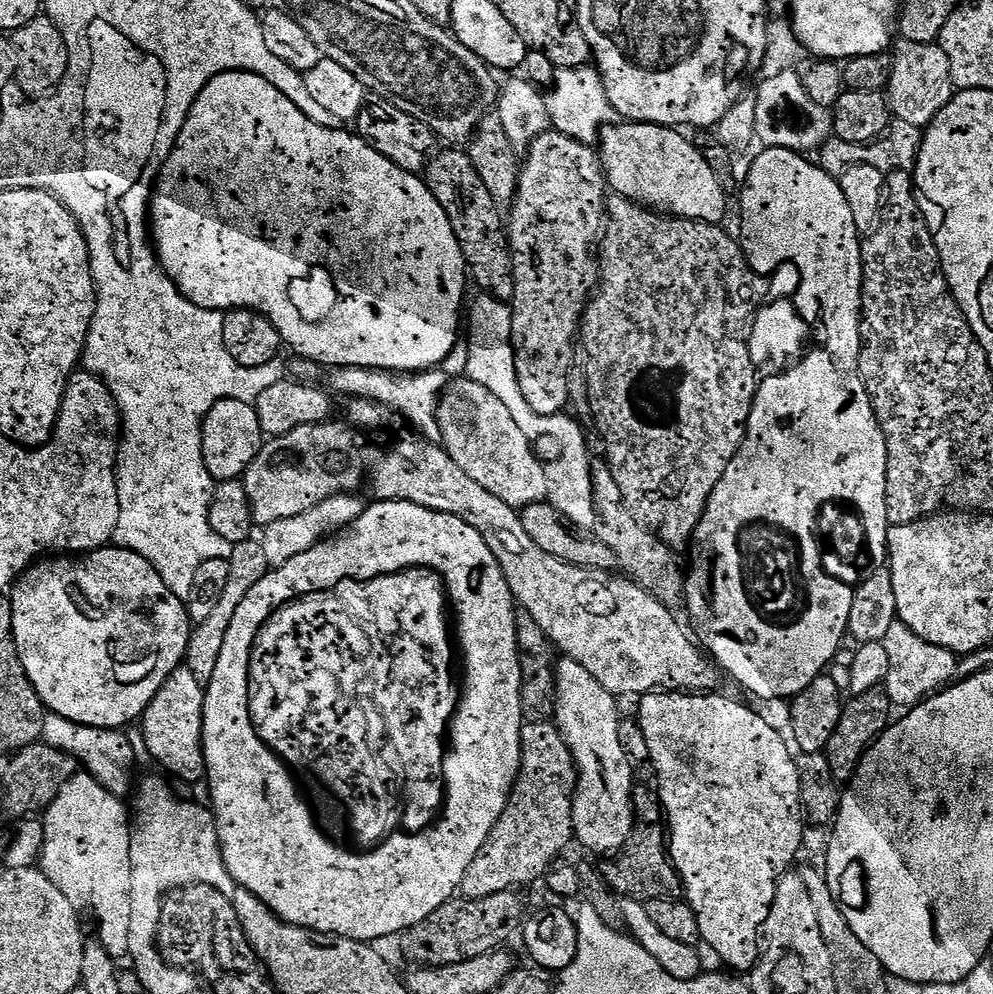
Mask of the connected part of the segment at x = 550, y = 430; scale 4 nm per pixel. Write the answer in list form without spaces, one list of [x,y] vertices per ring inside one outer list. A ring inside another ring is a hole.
[[[488,293],[477,295],[470,314],[466,316],[467,370],[465,377],[486,387],[497,395],[506,410],[513,415],[514,422],[523,428],[534,426],[535,433],[554,434],[562,442],[562,458],[558,462],[547,465],[548,495],[547,503],[556,507],[570,522],[580,528],[595,529],[596,507],[592,501],[592,460],[588,456],[588,440],[571,415],[560,413],[552,416],[534,414],[530,404],[523,397],[518,385],[516,359],[512,348],[513,314],[507,301],[496,299]]]

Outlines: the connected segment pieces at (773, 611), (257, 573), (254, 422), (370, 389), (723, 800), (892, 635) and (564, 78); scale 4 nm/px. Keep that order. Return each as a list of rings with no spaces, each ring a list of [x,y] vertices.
[[[765,147],[764,152],[760,152],[756,156],[756,161],[752,164],[752,169],[748,172],[748,181],[743,181],[742,187],[739,189],[738,197],[740,196],[740,236],[739,239],[742,241],[742,247],[744,249],[744,255],[748,258],[748,265],[753,268],[756,272],[761,274],[772,274],[779,264],[784,264],[789,260],[794,267],[800,271],[800,285],[796,288],[796,296],[794,296],[794,303],[797,311],[799,312],[802,319],[808,325],[811,335],[813,337],[817,336],[818,339],[824,340],[824,345],[821,348],[816,348],[812,353],[805,355],[803,359],[799,362],[793,363],[791,366],[785,367],[783,370],[777,371],[775,374],[777,376],[768,376],[759,381],[756,386],[756,397],[752,402],[752,409],[750,410],[750,416],[748,418],[748,430],[744,434],[744,441],[740,443],[740,449],[738,454],[730,462],[730,466],[726,466],[726,474],[722,474],[722,478],[718,482],[718,486],[714,486],[712,491],[712,497],[708,499],[708,505],[704,511],[704,517],[700,520],[700,525],[696,528],[696,534],[694,537],[694,549],[696,548],[696,553],[692,556],[692,568],[687,569],[686,572],[686,583],[684,585],[684,594],[686,597],[686,609],[692,615],[692,624],[696,627],[696,632],[694,631],[694,636],[697,641],[702,645],[703,651],[707,653],[711,659],[715,660],[717,665],[725,673],[728,672],[745,688],[746,691],[751,695],[750,697],[755,699],[764,698],[778,698],[788,700],[789,698],[795,698],[799,692],[806,690],[806,686],[810,686],[810,682],[814,682],[816,677],[821,675],[832,664],[833,661],[837,659],[838,654],[836,651],[840,648],[840,643],[846,640],[848,636],[848,619],[850,618],[850,606],[852,605],[852,594],[854,591],[853,585],[844,584],[838,578],[829,576],[828,571],[824,569],[824,563],[820,561],[820,542],[818,539],[818,532],[814,525],[817,523],[821,508],[833,503],[840,496],[852,496],[852,500],[856,500],[856,504],[860,504],[860,508],[864,508],[864,516],[868,516],[868,524],[872,527],[872,552],[881,552],[884,548],[888,547],[888,515],[886,514],[886,474],[888,473],[888,455],[886,454],[886,438],[882,434],[880,429],[880,423],[878,418],[874,414],[872,409],[872,399],[868,397],[868,391],[864,385],[864,379],[860,377],[860,302],[862,299],[862,281],[864,279],[864,263],[860,257],[860,250],[862,247],[862,236],[856,227],[854,222],[854,214],[850,214],[850,206],[846,203],[846,194],[842,194],[840,189],[840,182],[837,177],[831,176],[827,170],[825,170],[819,163],[810,161],[804,157],[799,151],[790,148],[769,148]]]
[[[256,538],[233,544],[227,561],[230,578],[226,582],[226,590],[222,590],[222,598],[218,598],[218,606],[214,606],[214,611],[206,617],[206,622],[191,629],[189,638],[186,667],[190,674],[194,674],[194,678],[198,678],[198,682],[205,686],[210,682],[210,678],[214,678],[214,669],[217,668],[218,658],[222,654],[222,642],[226,642],[226,630],[230,630],[230,622],[234,619],[234,610],[238,610],[242,598],[246,598],[246,594],[250,594],[250,590],[254,590],[254,586],[270,570],[266,562],[266,550],[262,550],[260,540]]]
[[[236,399],[219,400],[204,419],[202,454],[206,470],[210,470],[212,479],[217,482],[240,480],[260,453],[260,445],[266,440],[255,407],[249,401],[247,404],[244,400]]]
[[[340,367],[335,369],[336,390],[345,397],[374,401],[389,411],[396,410],[401,416],[424,432],[435,423],[437,406],[450,377],[442,368],[425,369],[415,374],[393,374],[383,369]]]
[[[657,690],[645,692],[639,697],[640,713],[638,719],[642,726],[642,734],[646,734],[646,746],[650,746],[650,764],[656,767],[656,780],[660,793],[660,803],[663,815],[666,817],[666,851],[672,858],[676,873],[680,875],[683,895],[694,910],[698,918],[698,930],[701,941],[712,947],[712,952],[725,964],[728,970],[735,970],[740,974],[751,973],[752,967],[760,959],[762,951],[762,929],[766,918],[772,909],[776,897],[776,883],[785,872],[793,867],[796,855],[800,852],[800,843],[804,840],[806,817],[800,806],[800,783],[798,782],[798,766],[793,749],[778,736],[773,727],[769,727],[760,718],[752,706],[739,704],[728,696],[721,694],[697,694],[679,690]]]
[[[899,618],[890,626],[890,630],[886,630],[886,638],[882,643],[888,663],[882,690],[897,709],[911,709],[925,698],[941,691],[957,677],[957,653],[942,646],[934,646],[934,642],[926,642],[926,638],[918,638],[918,634],[914,634],[914,630],[910,630],[910,626],[903,624]]]
[[[585,66],[556,68],[554,74],[552,89],[547,90],[544,97],[549,125],[578,142],[595,145],[599,141],[600,131],[617,119],[599,71],[595,67]]]

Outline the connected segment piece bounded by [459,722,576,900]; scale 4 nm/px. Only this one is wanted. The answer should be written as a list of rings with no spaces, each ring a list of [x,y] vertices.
[[[552,722],[525,723],[520,735],[520,773],[516,775],[516,785],[508,795],[508,804],[502,810],[494,830],[486,838],[482,850],[470,862],[470,870],[460,883],[459,895],[466,900],[490,898],[490,894],[520,890],[523,884],[539,881],[548,867],[561,855],[568,843],[573,843],[572,797],[576,794],[576,760],[566,746],[559,728]]]

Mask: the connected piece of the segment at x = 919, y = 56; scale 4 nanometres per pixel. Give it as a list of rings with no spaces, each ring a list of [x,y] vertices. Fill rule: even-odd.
[[[903,38],[895,41],[890,55],[892,73],[888,79],[886,95],[893,117],[902,122],[910,122],[911,126],[916,126],[918,129],[927,129],[932,119],[951,102],[954,95],[950,58],[946,58],[939,43],[923,44]]]

